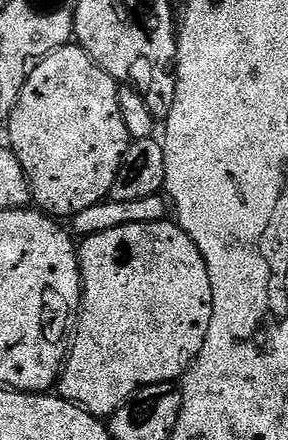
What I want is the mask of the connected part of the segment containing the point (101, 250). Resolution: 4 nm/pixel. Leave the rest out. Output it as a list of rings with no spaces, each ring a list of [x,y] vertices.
[[[174,221],[161,223],[124,224],[107,232],[87,235],[78,247],[78,268],[82,271],[82,309],[78,312],[78,322],[72,332],[72,342],[62,368],[62,374],[56,384],[56,391],[61,398],[69,403],[77,403],[88,413],[99,417],[109,417],[114,414],[124,401],[131,399],[142,387],[151,387],[157,383],[174,383],[190,370],[194,359],[204,345],[204,337],[208,337],[208,325],[212,325],[212,281],[208,277],[208,269],[200,249],[181,227]]]

